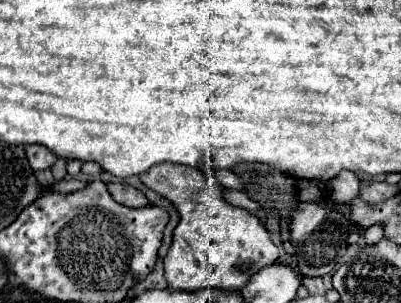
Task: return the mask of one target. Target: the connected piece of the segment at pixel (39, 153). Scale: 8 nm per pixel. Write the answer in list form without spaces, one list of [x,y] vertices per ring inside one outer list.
[[[26,145],[26,157],[28,157],[30,167],[32,167],[34,171],[48,169],[48,167],[52,167],[52,165],[56,163],[56,159],[58,159],[50,149],[46,149],[46,147],[42,147],[42,145]]]

